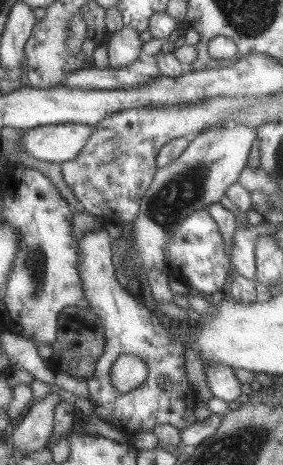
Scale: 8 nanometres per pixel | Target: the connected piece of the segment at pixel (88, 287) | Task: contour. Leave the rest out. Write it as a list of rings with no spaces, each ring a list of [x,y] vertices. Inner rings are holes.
[[[103,228],[101,232],[86,232],[77,242],[77,274],[81,280],[81,289],[84,298],[92,312],[98,315],[101,326],[104,330],[105,342],[101,355],[97,358],[95,367],[91,376],[86,378],[88,389],[88,400],[93,405],[93,412],[96,416],[115,429],[132,434],[132,432],[150,431],[156,426],[167,424],[182,430],[190,426],[196,418],[192,415],[193,407],[197,402],[197,392],[192,389],[186,379],[186,370],[184,369],[183,347],[178,340],[170,336],[170,329],[164,328],[160,318],[152,314],[143,303],[132,298],[130,294],[123,289],[116,280],[116,269],[112,266],[112,256],[110,252],[109,235]],[[118,354],[129,354],[140,357],[147,364],[147,377],[145,381],[133,388],[127,393],[118,392],[110,382],[110,366],[116,360]]]

